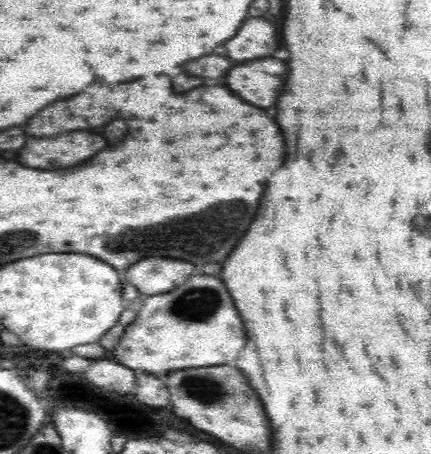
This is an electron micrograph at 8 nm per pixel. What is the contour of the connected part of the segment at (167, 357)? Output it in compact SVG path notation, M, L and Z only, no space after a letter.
M204 273L192 275L174 290L147 296L134 322L125 327L120 342L117 342L109 356L126 369L143 370L144 373L153 374L154 377L163 378L168 373L179 370L206 369L208 366L233 364L244 348L244 342L247 341L243 326L234 301L221 279Z

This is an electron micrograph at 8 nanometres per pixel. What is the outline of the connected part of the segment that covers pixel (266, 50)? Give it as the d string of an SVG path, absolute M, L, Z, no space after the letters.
M250 18L242 28L224 42L226 56L230 60L254 60L266 58L278 48L278 32L270 21L262 18Z

